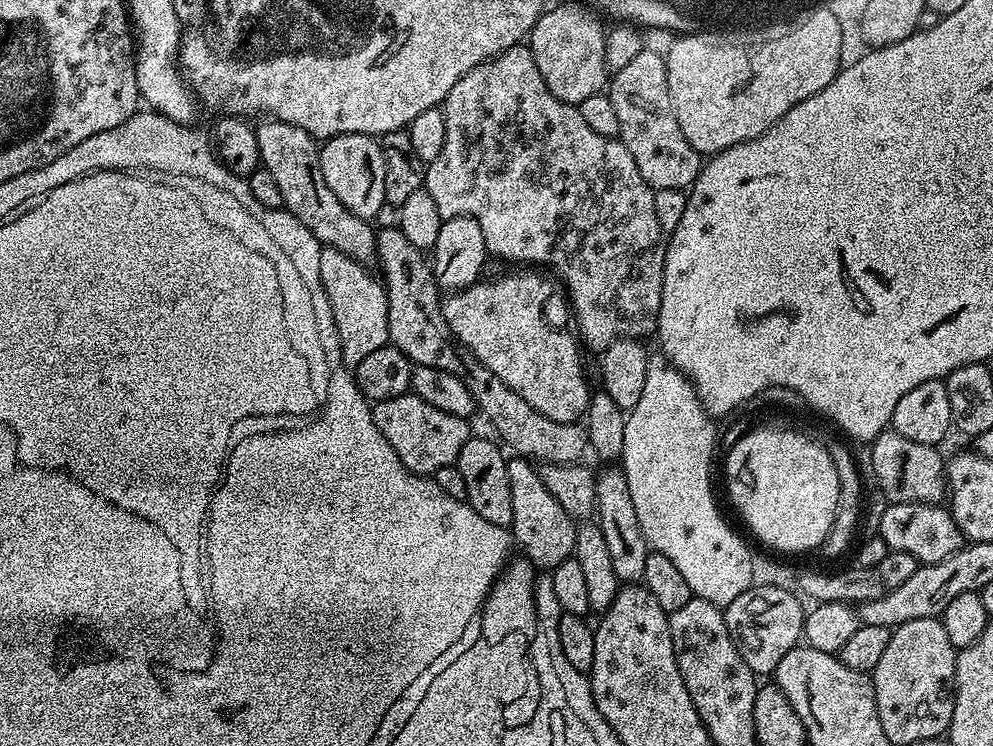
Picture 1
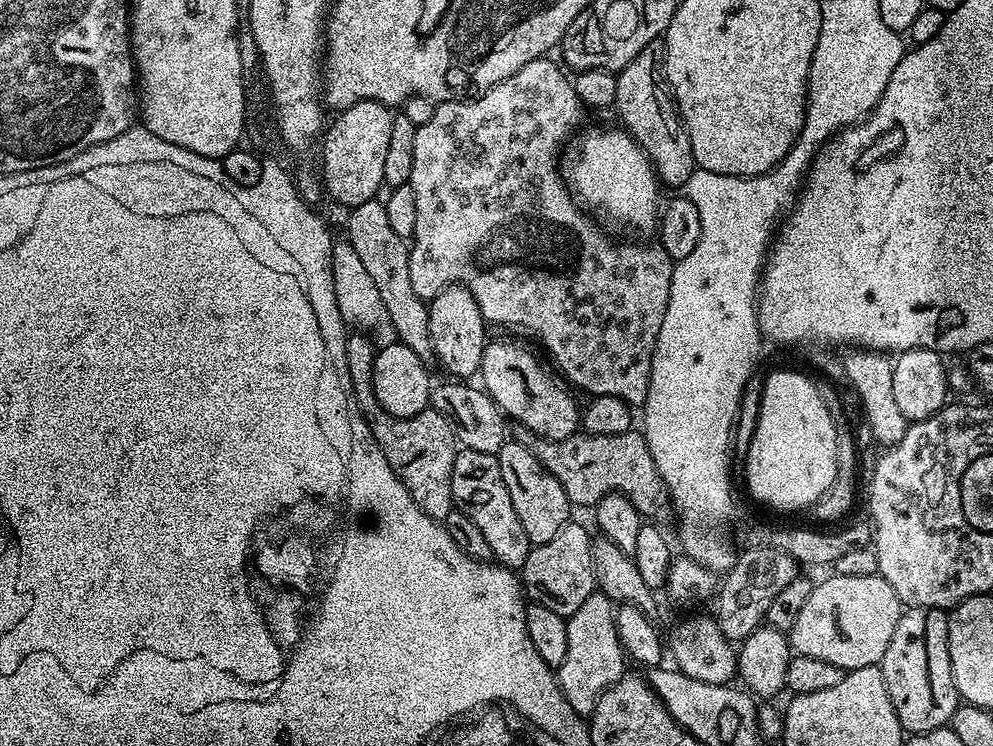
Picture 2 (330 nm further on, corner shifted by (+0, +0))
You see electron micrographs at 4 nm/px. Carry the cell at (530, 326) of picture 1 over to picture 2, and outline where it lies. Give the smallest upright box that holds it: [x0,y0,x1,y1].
[478,343,582,440]

